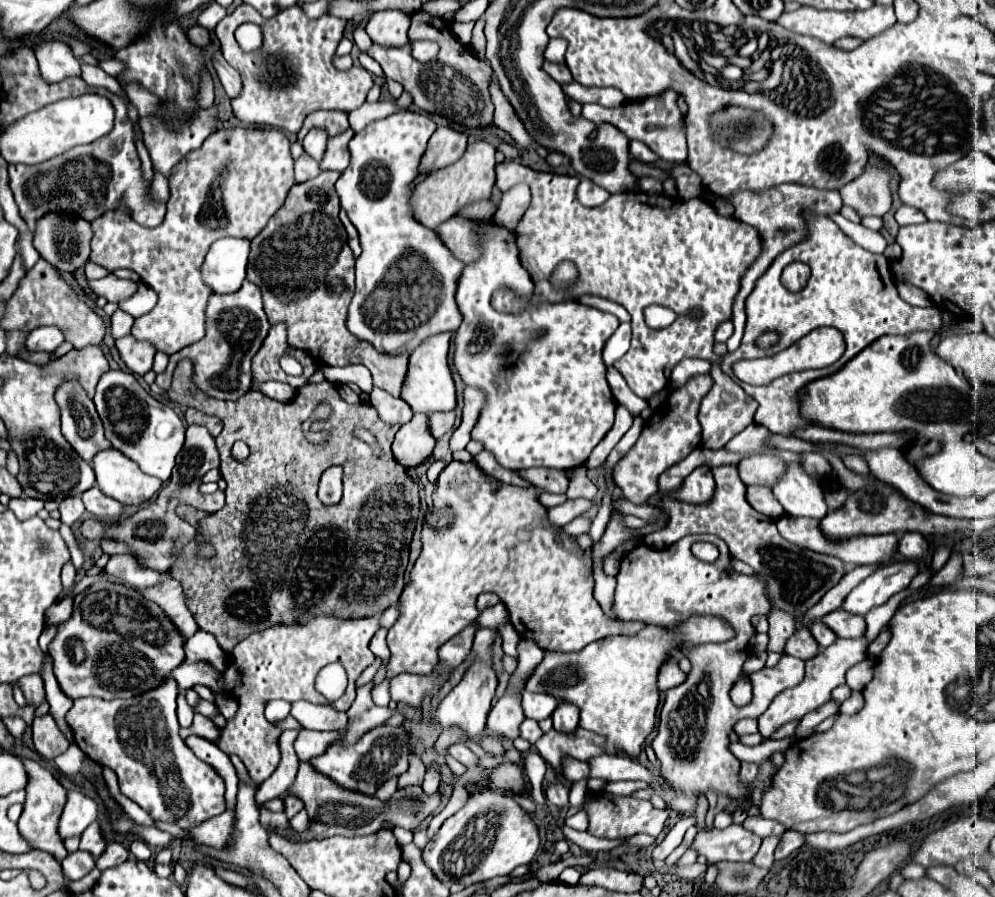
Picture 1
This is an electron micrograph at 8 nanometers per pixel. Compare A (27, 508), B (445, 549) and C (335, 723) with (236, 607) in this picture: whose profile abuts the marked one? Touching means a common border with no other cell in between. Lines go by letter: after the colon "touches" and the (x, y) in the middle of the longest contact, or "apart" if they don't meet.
A: apart
B: touches (401, 594)
C: apart

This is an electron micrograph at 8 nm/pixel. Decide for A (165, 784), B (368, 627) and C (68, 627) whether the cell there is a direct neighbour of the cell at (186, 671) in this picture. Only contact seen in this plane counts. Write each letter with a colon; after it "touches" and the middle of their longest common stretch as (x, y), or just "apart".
A: touches (175, 683)
B: touches (223, 681)
C: touches (173, 669)

